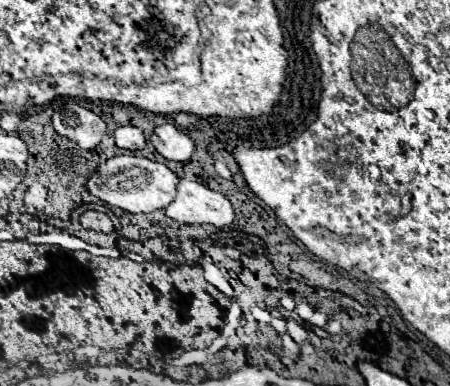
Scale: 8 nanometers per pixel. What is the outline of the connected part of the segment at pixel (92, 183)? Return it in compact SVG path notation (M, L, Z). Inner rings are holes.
M122 154L106 160L86 182L86 188L90 194L98 196L100 200L118 206L130 214L140 214L140 212L152 212L158 208L168 208L168 204L176 196L176 184L180 178L166 166L154 160L148 160L144 156L136 154Z

